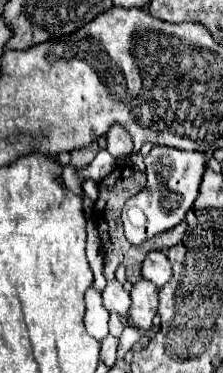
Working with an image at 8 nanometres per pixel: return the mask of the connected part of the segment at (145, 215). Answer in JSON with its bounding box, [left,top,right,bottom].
[121,146,207,242]

